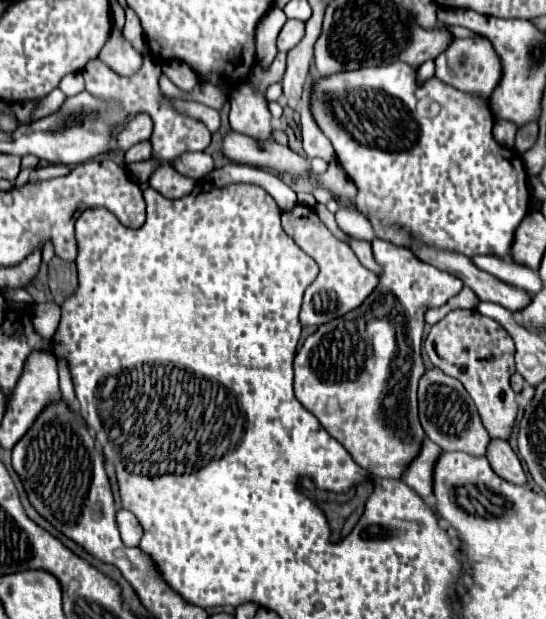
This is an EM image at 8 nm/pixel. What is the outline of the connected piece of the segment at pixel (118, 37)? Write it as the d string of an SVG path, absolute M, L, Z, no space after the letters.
M112 27L108 43L104 43L104 49L100 51L100 59L118 75L132 75L142 67L140 51L136 51L132 43L126 41L122 29L118 27Z

